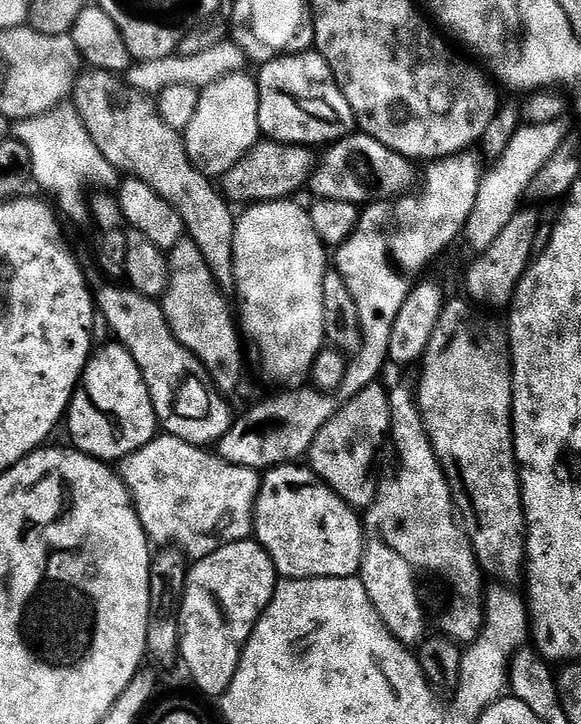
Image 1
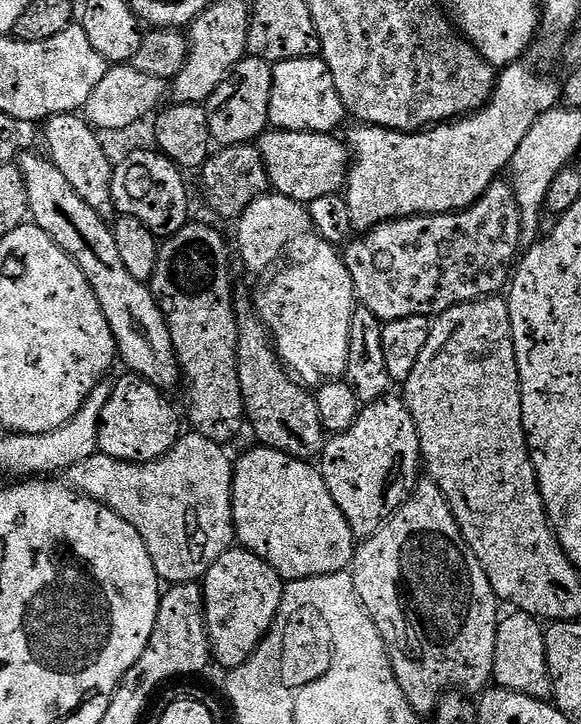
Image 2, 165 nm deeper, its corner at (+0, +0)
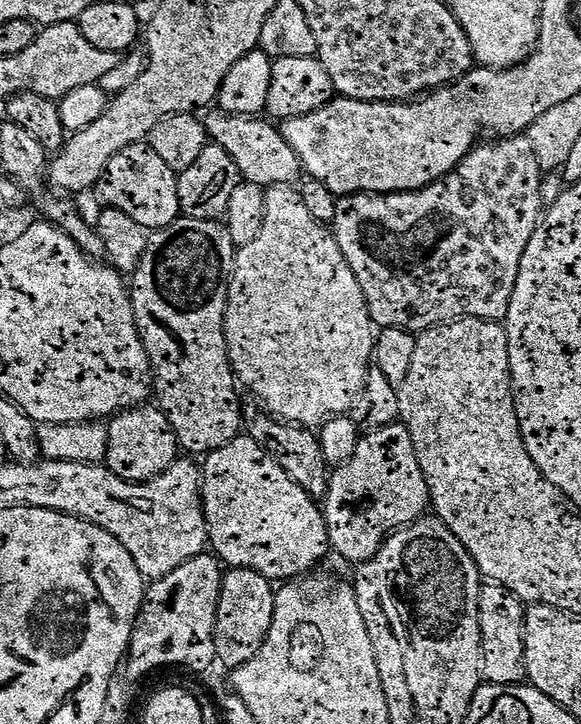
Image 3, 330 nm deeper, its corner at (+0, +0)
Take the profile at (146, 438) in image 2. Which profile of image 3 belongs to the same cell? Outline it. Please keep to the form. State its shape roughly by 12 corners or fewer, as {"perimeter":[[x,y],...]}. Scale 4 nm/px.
{"perimeter":[[159,407],[111,417],[106,467],[129,482],[176,463]]}

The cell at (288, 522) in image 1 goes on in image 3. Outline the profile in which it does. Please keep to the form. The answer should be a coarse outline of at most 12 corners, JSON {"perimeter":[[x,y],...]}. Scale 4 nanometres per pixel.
{"perimeter":[[247,434],[202,464],[208,543],[292,582],[329,555],[321,505]]}

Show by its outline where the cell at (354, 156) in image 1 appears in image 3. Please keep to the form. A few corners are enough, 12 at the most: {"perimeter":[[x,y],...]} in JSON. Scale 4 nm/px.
{"perimeter":[[212,111],[209,141],[247,183],[297,183],[300,159],[275,123]]}

